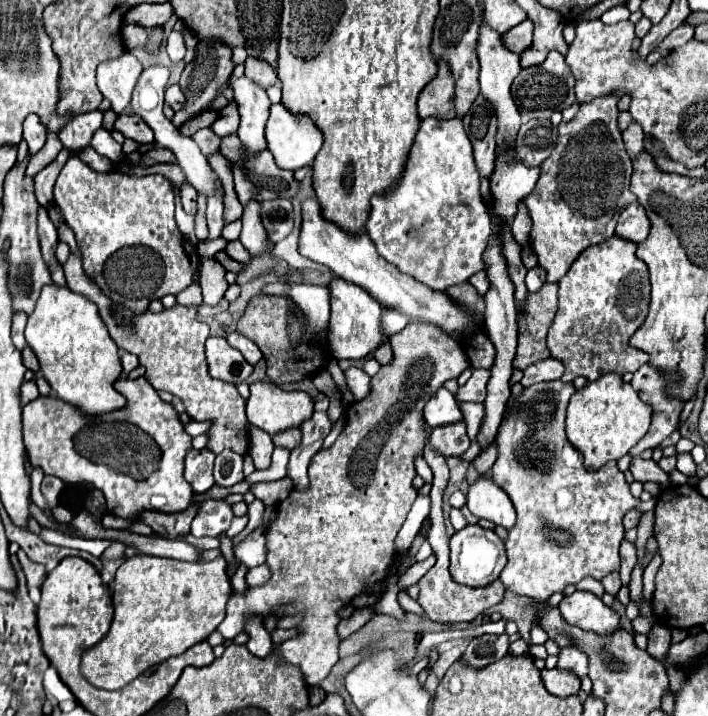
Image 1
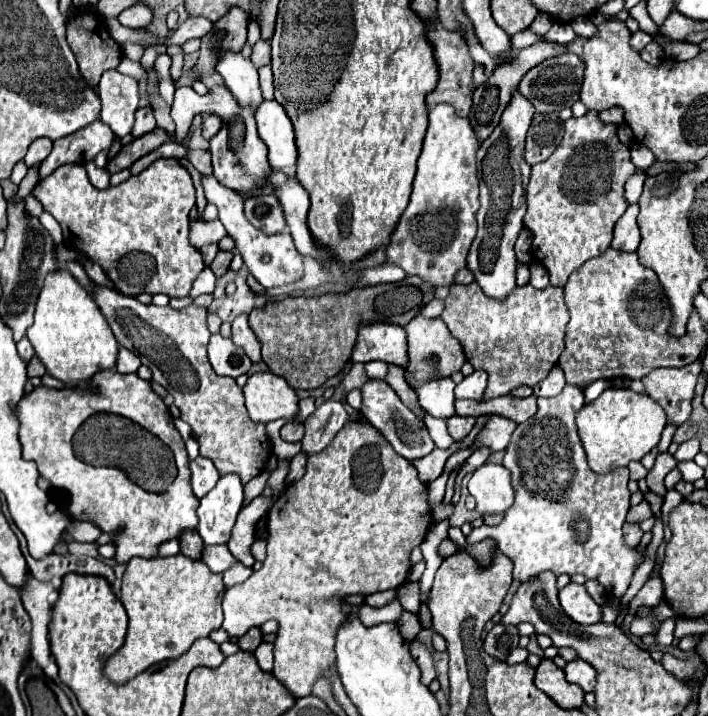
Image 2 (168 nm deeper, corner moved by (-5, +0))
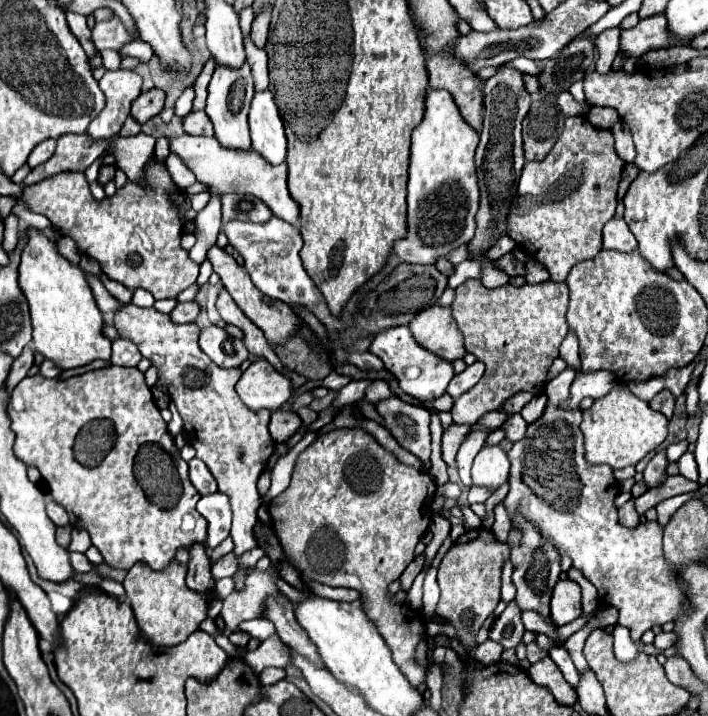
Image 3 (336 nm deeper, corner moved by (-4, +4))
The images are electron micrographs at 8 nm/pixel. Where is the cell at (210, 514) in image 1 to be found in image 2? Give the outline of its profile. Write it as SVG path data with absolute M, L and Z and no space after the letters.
M235 473L221 475L217 485L201 499L201 505L197 509L199 517L197 531L203 543L205 545L227 543L241 507L243 507L243 483L239 475Z

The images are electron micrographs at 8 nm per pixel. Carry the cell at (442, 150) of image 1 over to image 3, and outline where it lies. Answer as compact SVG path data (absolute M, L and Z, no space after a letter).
M426 89L424 105L424 119L412 133L408 237L396 241L394 251L406 263L434 265L438 257L444 257L474 237L474 217L480 201L474 151L480 135L462 121L462 115L446 89Z

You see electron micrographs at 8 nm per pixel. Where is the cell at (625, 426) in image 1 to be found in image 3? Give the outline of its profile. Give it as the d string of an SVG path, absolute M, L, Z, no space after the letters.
M616 385L608 395L596 399L594 405L584 411L580 431L584 435L586 459L594 465L610 465L612 469L636 465L666 439L666 425L668 419L662 413L650 409L648 403L638 399L626 385Z

